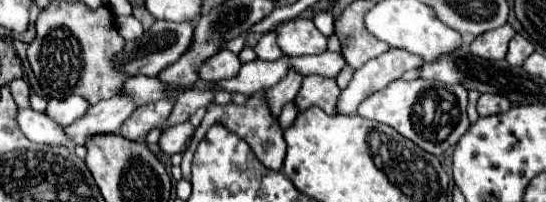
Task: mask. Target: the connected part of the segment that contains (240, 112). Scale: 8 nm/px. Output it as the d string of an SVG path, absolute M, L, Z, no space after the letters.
M257 93L257 95L251 97L243 107L241 107L241 105L235 105L235 103L225 105L225 107L215 105L215 103L209 105L209 111L207 111L205 119L201 121L201 125L197 127L197 131L195 131L195 135L193 135L193 139L191 139L191 145L189 145L187 151L183 153L183 163L181 163L183 179L187 179L187 181L191 179L191 159L193 159L193 153L195 153L199 141L205 137L205 133L207 133L213 125L223 125L225 129L229 129L231 133L235 133L235 135L239 135L243 141L247 141L247 143L251 145L251 149L255 151L255 155L259 157L259 161L261 161L263 165L267 165L269 169L281 169L281 167L283 167L283 159L285 159L285 139L283 139L283 133L281 133L281 129L279 129L277 119L271 117L271 113L269 113L269 109L267 109L267 105L265 105L265 101L263 101L263 93Z

